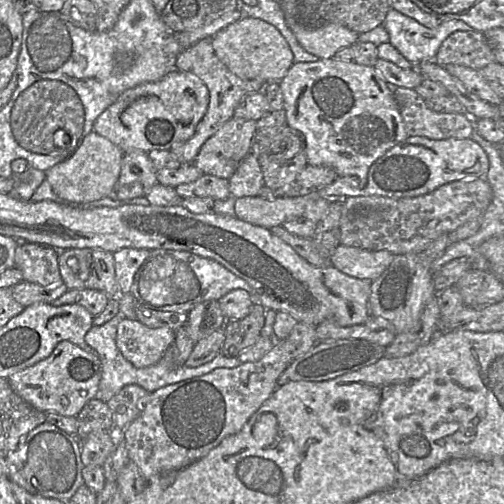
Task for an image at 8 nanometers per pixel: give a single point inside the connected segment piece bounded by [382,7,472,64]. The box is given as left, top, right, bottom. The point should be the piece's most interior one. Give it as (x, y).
(416, 42)

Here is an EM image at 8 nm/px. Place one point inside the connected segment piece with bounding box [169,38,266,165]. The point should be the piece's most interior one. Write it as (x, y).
(226, 89)

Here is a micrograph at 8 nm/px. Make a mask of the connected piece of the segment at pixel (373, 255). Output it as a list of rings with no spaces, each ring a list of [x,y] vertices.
[[[339,245],[331,254],[329,261],[331,266],[349,276],[373,281],[390,265],[394,256],[387,250]]]

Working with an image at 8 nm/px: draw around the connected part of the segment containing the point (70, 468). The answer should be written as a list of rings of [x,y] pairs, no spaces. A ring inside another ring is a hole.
[[[45,422],[33,429],[25,437],[22,437],[16,449],[5,458],[9,477],[14,483],[32,495],[56,499],[66,503],[85,484],[82,476],[85,466],[81,461],[81,443],[82,440],[78,435],[68,434],[58,427]]]

